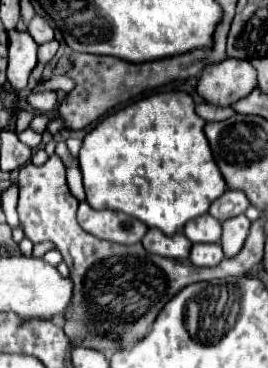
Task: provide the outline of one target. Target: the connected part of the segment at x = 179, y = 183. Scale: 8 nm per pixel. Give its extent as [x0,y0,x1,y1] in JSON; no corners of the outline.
[80,91,228,235]

